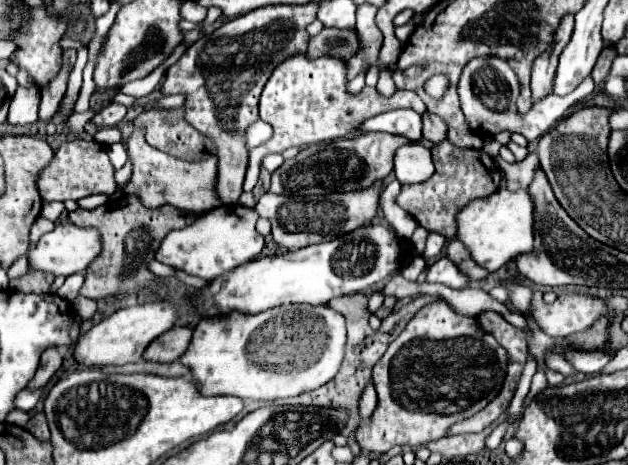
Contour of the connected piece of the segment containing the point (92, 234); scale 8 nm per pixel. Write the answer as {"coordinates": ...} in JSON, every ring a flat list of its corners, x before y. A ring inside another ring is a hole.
{"coordinates":[[57,224,53,232,41,236,37,246,29,252,29,266,35,270,51,272,55,276,85,274,87,266,101,254,101,234,95,228,79,228,75,224]]}

